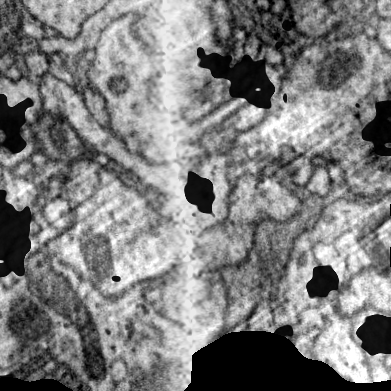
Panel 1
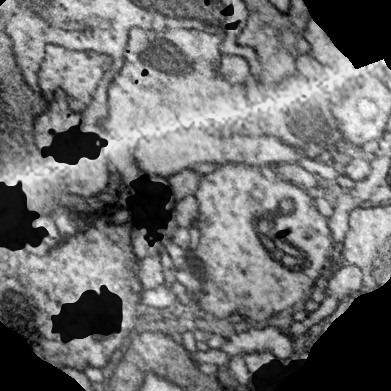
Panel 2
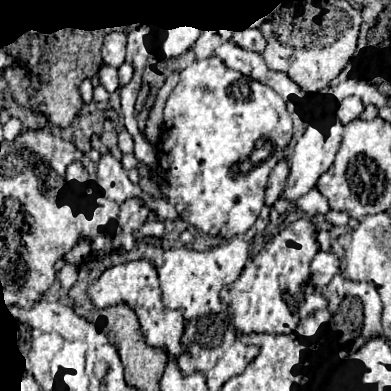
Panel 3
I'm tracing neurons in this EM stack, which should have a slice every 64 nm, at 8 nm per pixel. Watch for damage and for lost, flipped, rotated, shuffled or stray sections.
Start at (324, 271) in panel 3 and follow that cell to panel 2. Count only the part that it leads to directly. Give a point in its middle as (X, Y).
(233, 68)

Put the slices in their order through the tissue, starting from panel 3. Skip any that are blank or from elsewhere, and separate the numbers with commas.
3, 1, 2

